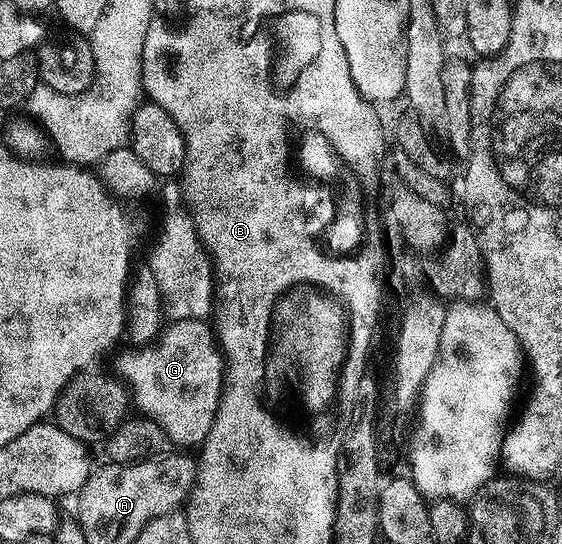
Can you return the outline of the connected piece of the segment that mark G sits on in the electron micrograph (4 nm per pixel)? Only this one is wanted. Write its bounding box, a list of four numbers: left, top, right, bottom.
[116,320,227,446]

